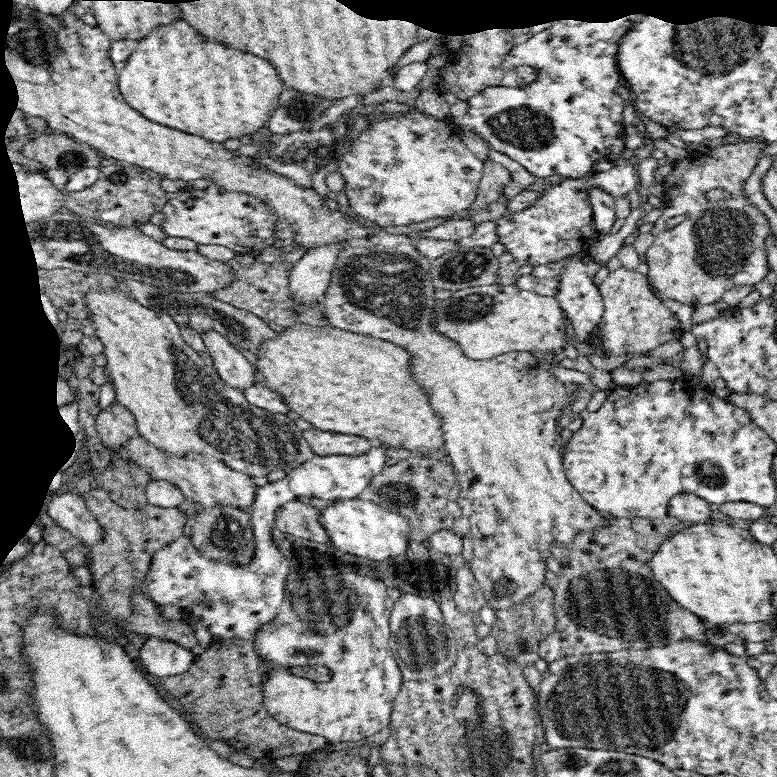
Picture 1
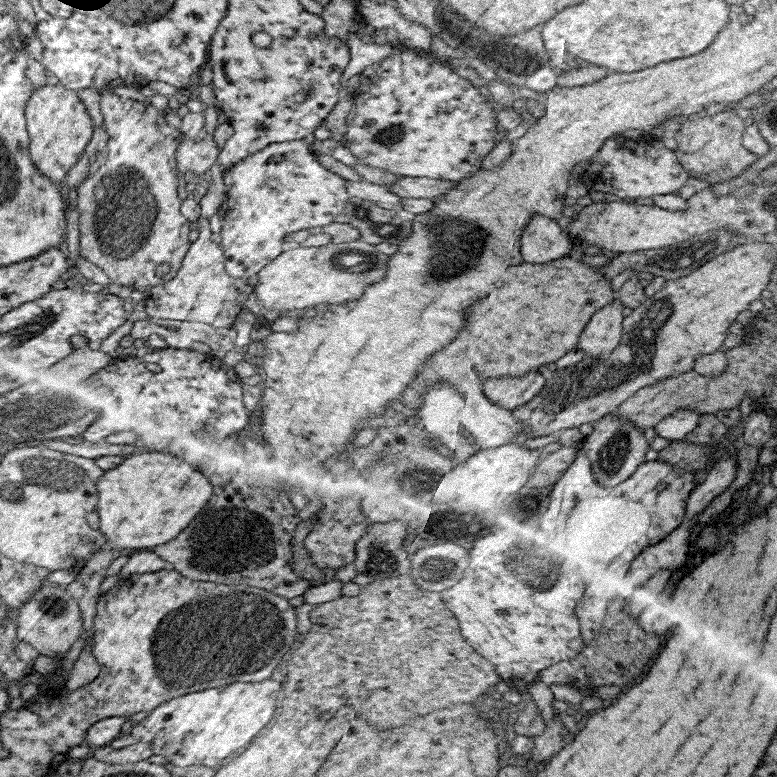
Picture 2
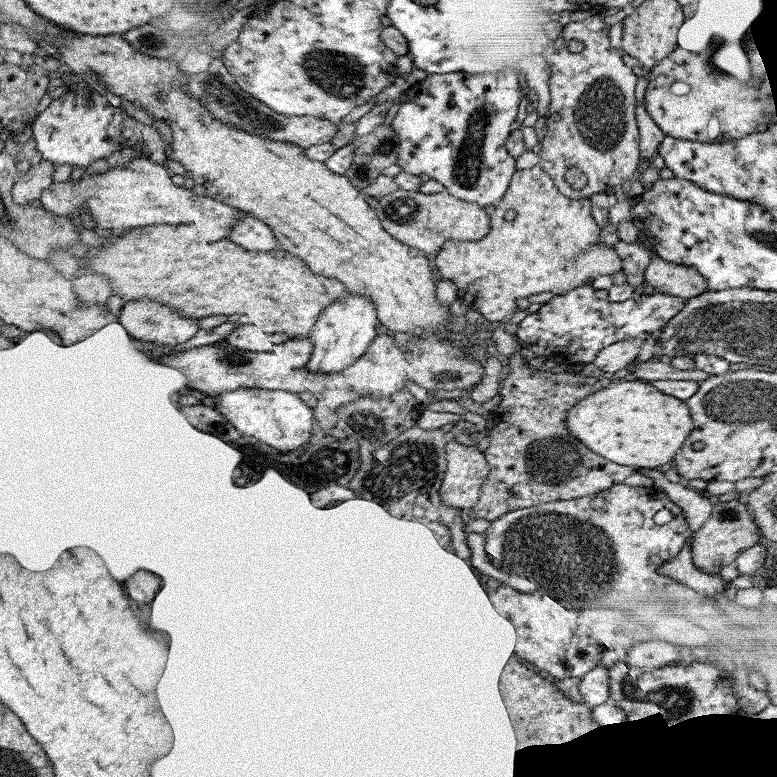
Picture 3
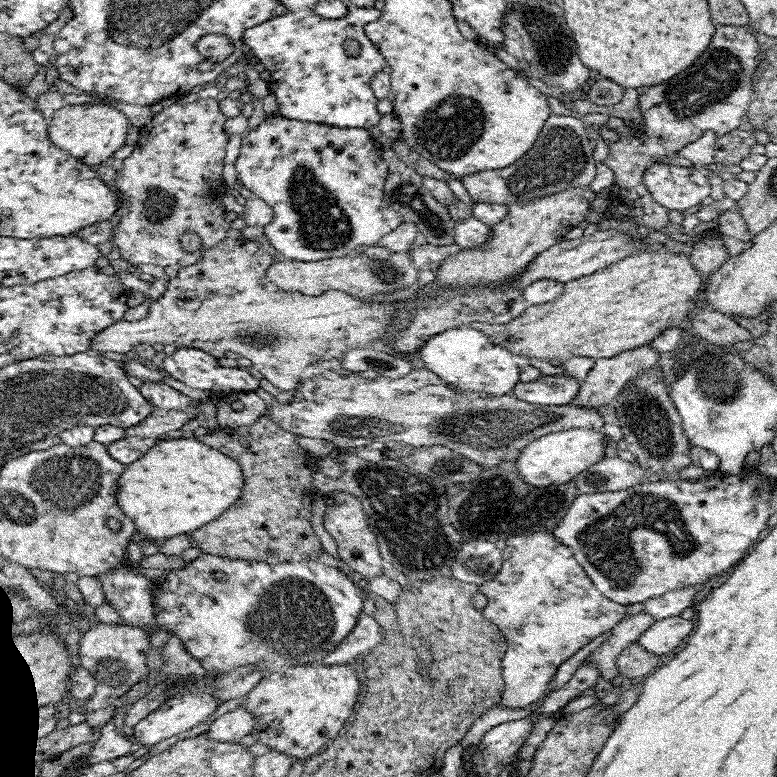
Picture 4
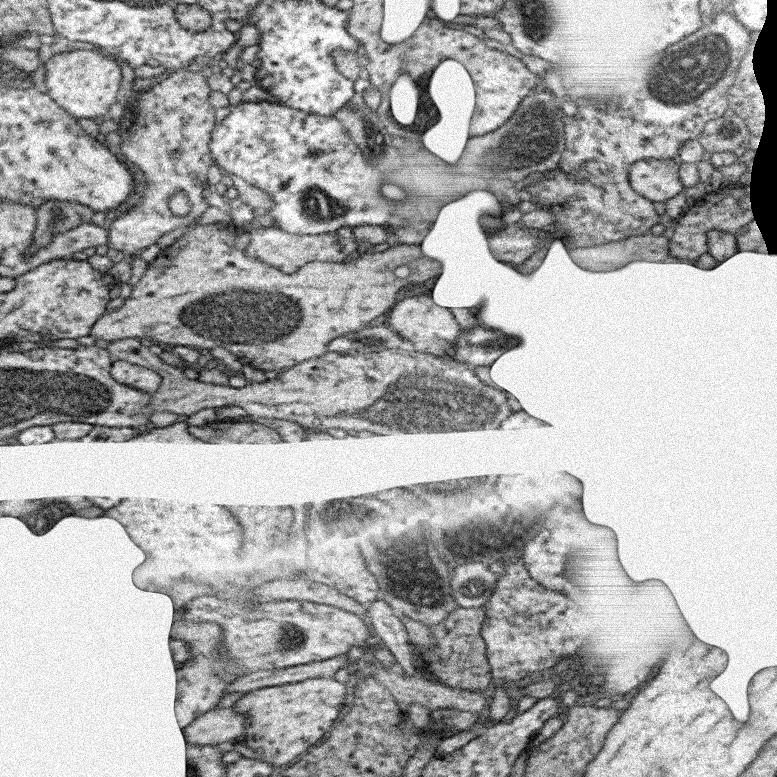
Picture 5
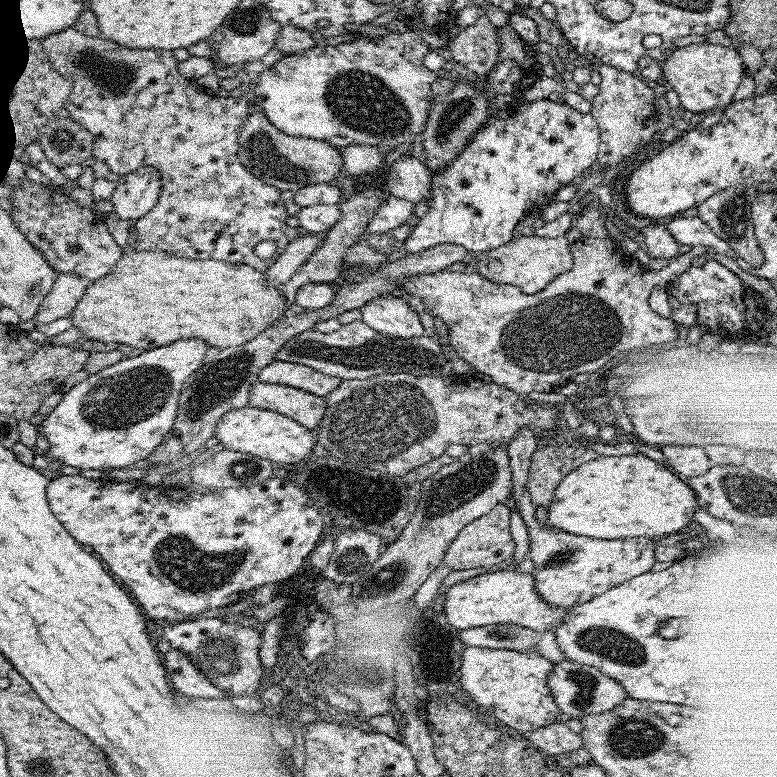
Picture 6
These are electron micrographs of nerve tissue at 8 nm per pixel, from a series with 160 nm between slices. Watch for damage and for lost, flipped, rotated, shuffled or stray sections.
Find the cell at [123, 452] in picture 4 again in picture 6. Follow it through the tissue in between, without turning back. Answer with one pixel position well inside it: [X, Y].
[691, 461]

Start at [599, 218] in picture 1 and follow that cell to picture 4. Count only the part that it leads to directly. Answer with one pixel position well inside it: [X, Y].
[320, 68]

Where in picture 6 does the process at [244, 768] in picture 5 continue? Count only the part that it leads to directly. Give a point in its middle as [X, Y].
[555, 739]

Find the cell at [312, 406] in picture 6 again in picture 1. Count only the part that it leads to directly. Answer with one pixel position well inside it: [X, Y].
[233, 368]

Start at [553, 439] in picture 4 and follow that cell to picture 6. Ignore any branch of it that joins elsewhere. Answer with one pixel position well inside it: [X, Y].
[277, 438]

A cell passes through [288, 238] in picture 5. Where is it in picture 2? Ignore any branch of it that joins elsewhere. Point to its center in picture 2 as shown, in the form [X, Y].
[301, 277]

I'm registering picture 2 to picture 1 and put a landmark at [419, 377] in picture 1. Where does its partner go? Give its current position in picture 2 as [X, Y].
[420, 344]

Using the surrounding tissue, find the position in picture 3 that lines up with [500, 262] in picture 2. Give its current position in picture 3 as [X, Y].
[279, 209]

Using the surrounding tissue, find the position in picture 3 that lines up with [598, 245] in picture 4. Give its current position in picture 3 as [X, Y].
[168, 196]

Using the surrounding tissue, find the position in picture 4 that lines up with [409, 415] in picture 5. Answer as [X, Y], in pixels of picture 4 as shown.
[448, 430]

